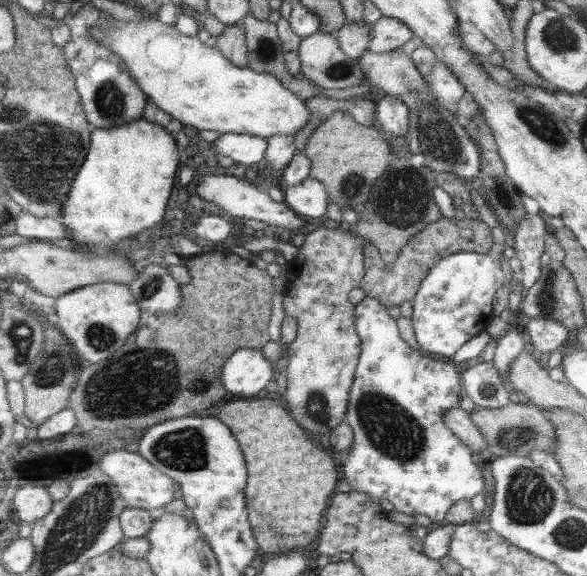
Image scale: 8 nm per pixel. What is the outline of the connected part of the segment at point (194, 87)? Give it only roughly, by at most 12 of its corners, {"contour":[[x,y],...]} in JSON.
{"contour":[[158,19],[91,36],[184,125],[295,137],[306,100]]}

